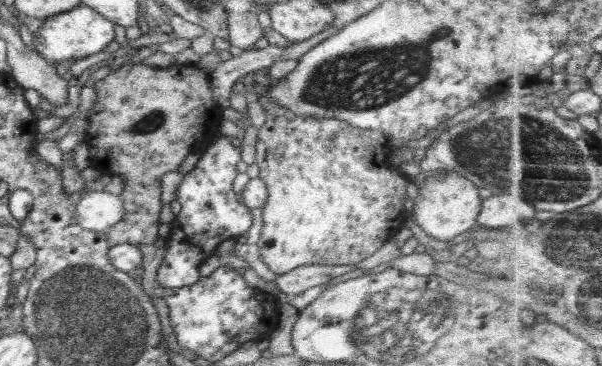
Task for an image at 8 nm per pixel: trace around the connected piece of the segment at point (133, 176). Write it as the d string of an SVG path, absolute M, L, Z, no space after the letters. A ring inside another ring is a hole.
M128 60L121 64L118 70L90 82L95 89L95 101L87 113L89 125L85 131L85 143L91 147L93 153L90 160L91 166L100 171L103 177L119 176L125 183L121 195L125 215L121 221L107 230L109 246L139 243L151 245L159 238L160 235L157 232L161 226L159 213L163 204L161 202L162 176L168 172L177 171L195 146L195 142L207 138L211 129L219 126L220 109L213 98L209 78L208 73L195 65L180 65L175 62L169 67L162 68ZM115 156L121 156L121 158L127 156L129 166L111 166L111 162L117 162Z

